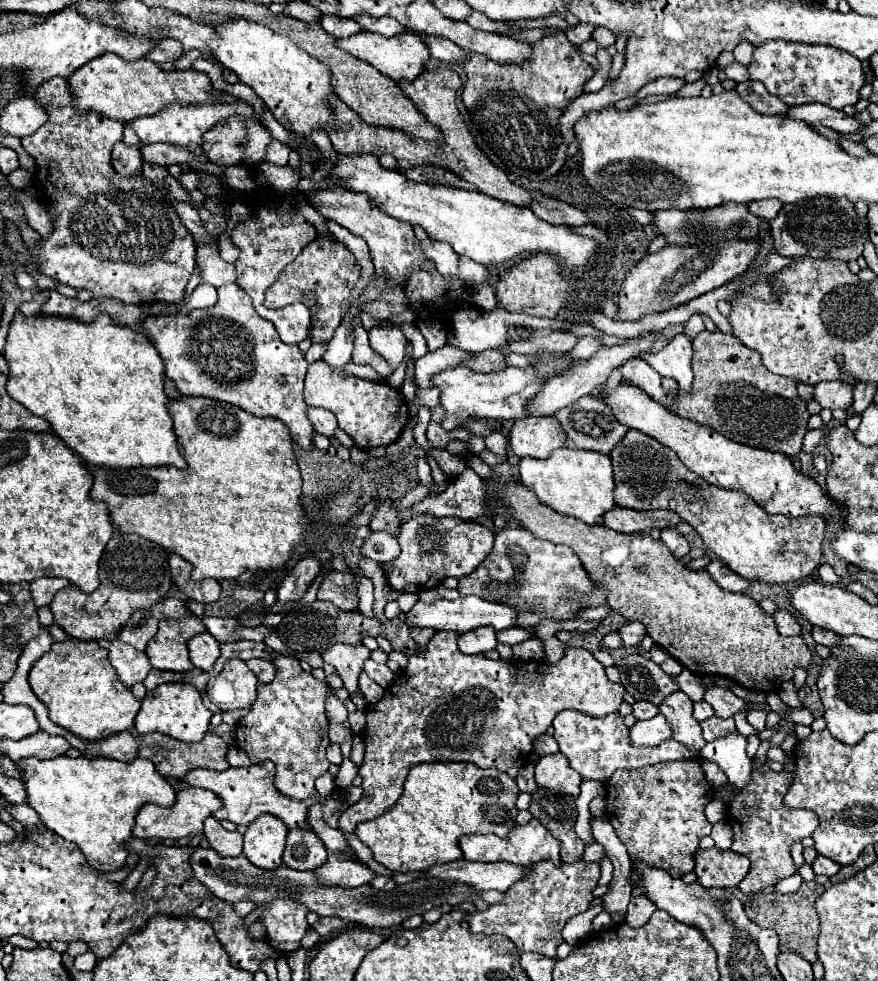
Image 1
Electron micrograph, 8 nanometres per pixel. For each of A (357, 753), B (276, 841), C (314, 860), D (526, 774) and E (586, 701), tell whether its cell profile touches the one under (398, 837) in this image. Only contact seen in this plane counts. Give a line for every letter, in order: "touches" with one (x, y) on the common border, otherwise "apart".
A: apart
B: apart
C: apart
D: touches (516, 784)
E: touches (433, 761)

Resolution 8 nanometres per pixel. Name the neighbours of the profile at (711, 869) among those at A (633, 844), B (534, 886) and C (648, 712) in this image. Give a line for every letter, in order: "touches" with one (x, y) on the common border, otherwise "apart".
A: touches (694, 860)
B: apart
C: apart

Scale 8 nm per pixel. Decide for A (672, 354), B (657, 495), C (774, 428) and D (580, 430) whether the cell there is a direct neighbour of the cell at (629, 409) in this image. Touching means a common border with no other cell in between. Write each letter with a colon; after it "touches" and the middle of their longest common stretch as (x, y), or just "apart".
A: apart
B: touches (720, 486)
C: touches (726, 436)
D: touches (612, 412)

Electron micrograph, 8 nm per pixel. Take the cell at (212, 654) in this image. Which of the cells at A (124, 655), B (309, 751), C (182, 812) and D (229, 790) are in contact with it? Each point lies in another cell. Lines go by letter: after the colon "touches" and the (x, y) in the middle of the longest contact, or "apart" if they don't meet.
A: apart
B: apart
C: apart
D: apart

